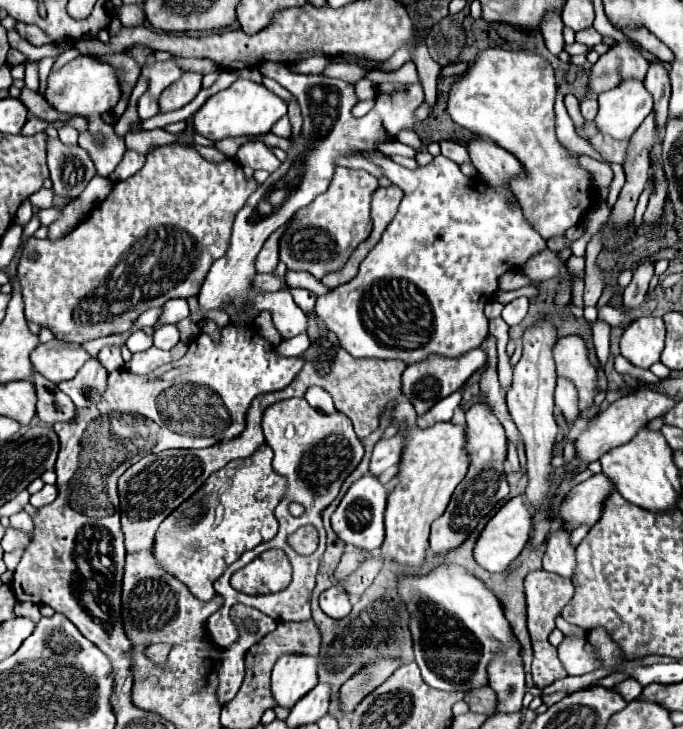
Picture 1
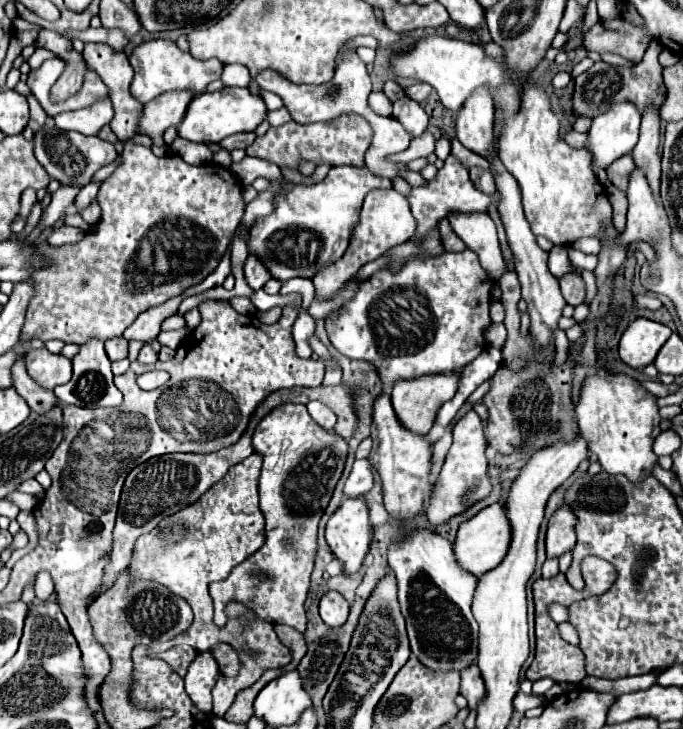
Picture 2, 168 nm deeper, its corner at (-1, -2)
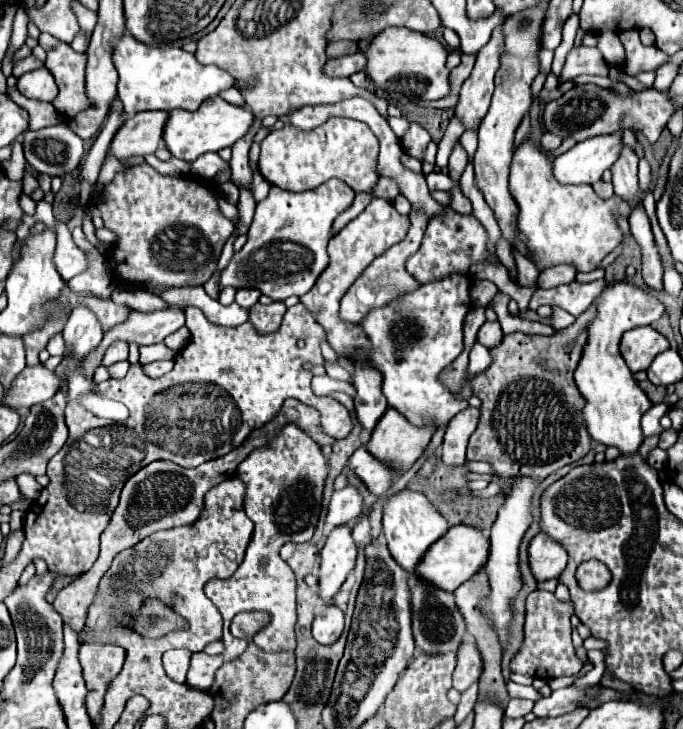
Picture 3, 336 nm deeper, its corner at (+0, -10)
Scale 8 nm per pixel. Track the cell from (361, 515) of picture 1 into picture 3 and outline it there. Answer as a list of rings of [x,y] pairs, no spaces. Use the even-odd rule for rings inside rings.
[[[343,524],[331,530],[327,542],[321,550],[321,574],[319,574],[319,596],[333,598],[341,584],[345,582],[347,574],[355,566],[357,558],[357,544],[351,534],[351,526]]]

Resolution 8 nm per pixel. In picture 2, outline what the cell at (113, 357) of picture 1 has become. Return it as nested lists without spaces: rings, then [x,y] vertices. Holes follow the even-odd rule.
[[[118,336],[118,338],[110,338],[106,340],[106,354],[110,360],[122,360],[128,356],[128,342]]]

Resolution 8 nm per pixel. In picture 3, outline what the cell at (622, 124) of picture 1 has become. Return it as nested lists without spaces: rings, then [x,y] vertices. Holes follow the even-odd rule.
[[[621,132],[583,140],[553,160],[555,178],[567,184],[595,184],[617,162],[621,148]]]

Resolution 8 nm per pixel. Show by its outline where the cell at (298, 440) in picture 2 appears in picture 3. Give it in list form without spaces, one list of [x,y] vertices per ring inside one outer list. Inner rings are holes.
[[[287,424],[287,426],[281,428],[281,432],[271,442],[267,442],[259,450],[253,450],[249,454],[249,458],[245,458],[245,462],[239,464],[237,474],[247,486],[245,512],[253,520],[255,530],[253,530],[253,538],[251,538],[251,542],[247,546],[247,552],[245,552],[245,560],[241,562],[239,570],[227,580],[211,580],[205,586],[207,598],[217,606],[217,610],[223,616],[225,652],[221,656],[209,656],[209,654],[203,654],[203,652],[193,654],[191,656],[191,668],[189,668],[189,674],[187,674],[187,682],[213,682],[215,680],[215,670],[223,662],[233,660],[237,654],[241,654],[247,648],[245,640],[239,640],[229,632],[229,624],[239,612],[267,612],[269,614],[269,618],[271,618],[269,624],[263,626],[253,636],[253,640],[259,648],[263,648],[267,652],[277,652],[277,650],[295,650],[295,646],[297,646],[297,640],[295,640],[295,622],[297,622],[295,590],[297,590],[297,580],[295,580],[295,572],[291,570],[291,566],[281,560],[279,548],[287,542],[307,542],[307,540],[311,540],[311,536],[315,532],[315,524],[319,520],[319,512],[321,512],[325,478],[329,474],[329,458],[323,454],[321,446],[309,434],[303,434],[303,430],[299,430],[299,426]]]

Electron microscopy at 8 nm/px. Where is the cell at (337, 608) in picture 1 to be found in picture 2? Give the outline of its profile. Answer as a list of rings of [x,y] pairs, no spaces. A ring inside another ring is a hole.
[[[328,592],[326,596],[322,596],[322,600],[320,600],[320,618],[330,628],[342,626],[348,618],[348,602],[344,600],[344,596],[338,594],[338,592]]]

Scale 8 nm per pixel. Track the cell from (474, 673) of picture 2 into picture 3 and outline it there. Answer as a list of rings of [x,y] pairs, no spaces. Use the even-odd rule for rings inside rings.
[[[469,638],[461,644],[457,654],[457,668],[453,672],[453,688],[459,692],[465,692],[471,684],[479,682],[481,672],[483,672],[483,662],[479,656],[479,650],[475,642]]]

